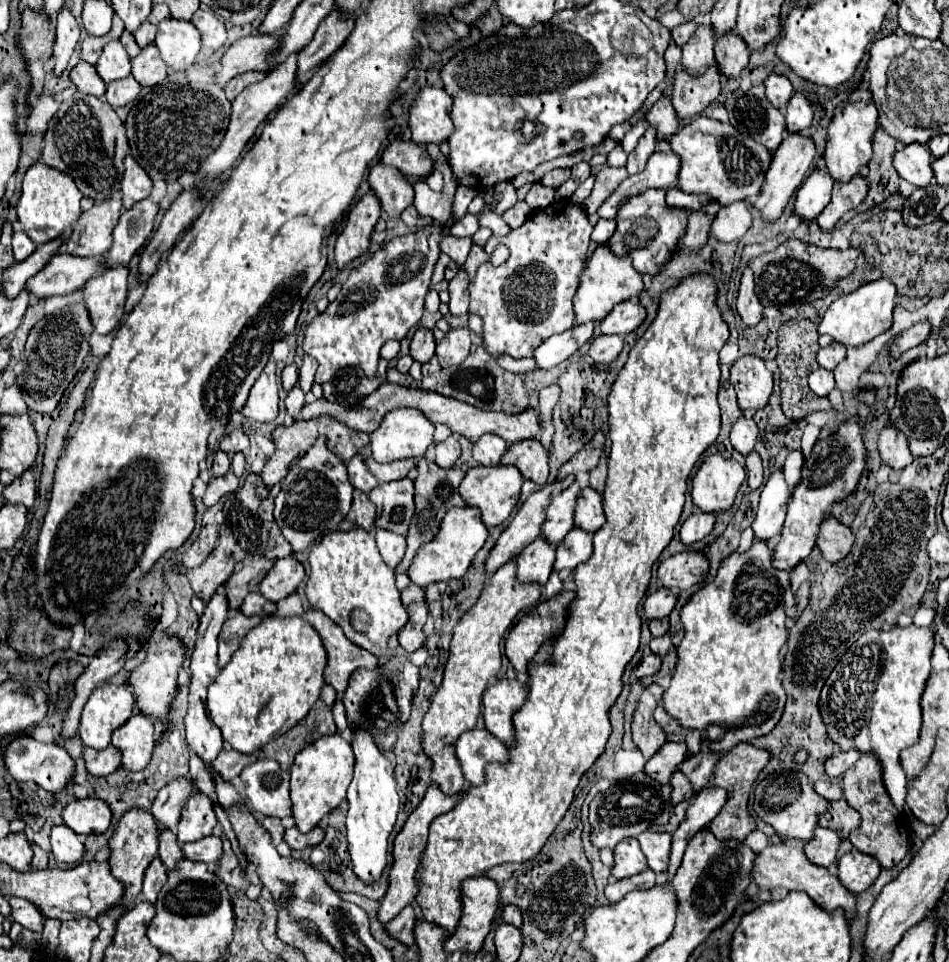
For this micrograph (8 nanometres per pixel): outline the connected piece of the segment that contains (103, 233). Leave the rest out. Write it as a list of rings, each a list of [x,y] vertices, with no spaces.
[[[110,198],[82,212],[68,240],[68,254],[100,258],[112,246],[112,230],[122,214],[122,200]]]

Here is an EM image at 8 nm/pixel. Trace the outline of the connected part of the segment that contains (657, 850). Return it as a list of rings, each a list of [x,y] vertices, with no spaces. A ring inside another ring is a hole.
[[[644,832],[638,836],[638,842],[640,842],[642,852],[648,860],[650,870],[654,870],[656,874],[662,876],[668,866],[672,836],[666,832]]]

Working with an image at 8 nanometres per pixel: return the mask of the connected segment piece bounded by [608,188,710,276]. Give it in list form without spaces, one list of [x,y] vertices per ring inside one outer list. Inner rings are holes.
[[[672,188],[668,192],[646,190],[638,196],[632,196],[618,210],[618,216],[616,216],[618,228],[616,228],[614,236],[608,240],[608,244],[616,256],[630,256],[634,262],[634,268],[640,274],[654,276],[674,256],[674,252],[678,248],[678,240],[684,236],[684,230],[686,230],[688,210],[700,210],[708,202],[710,202],[710,198],[706,194],[688,194],[688,192],[682,192],[680,188]],[[672,206],[680,206],[680,208],[672,208]]]

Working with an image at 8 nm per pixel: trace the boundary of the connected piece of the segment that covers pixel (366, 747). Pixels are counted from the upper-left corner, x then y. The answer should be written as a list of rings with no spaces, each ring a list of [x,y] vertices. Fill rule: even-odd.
[[[356,726],[356,730],[352,730],[352,748],[356,754],[356,766],[354,766],[354,780],[348,788],[348,804],[350,804],[346,816],[348,852],[352,856],[356,876],[366,884],[374,884],[386,866],[388,836],[394,828],[400,802],[396,794],[394,768],[386,758],[386,754],[376,746],[376,742],[372,742],[372,734],[368,734],[364,726]]]

